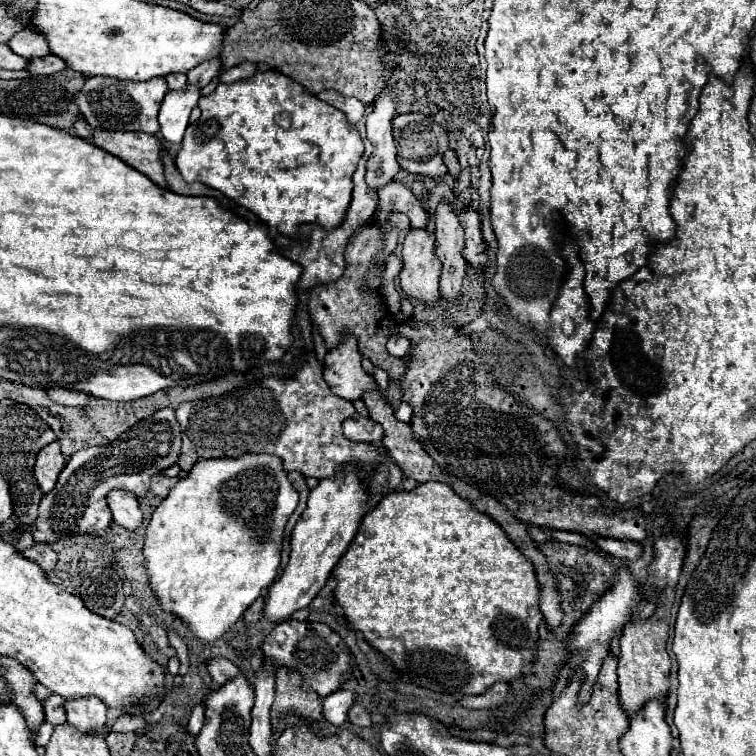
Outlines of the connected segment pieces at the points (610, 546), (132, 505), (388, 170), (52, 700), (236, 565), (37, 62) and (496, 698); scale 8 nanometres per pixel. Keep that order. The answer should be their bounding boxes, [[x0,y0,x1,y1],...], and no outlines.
[[595,537,639,559],[109,491,143,531],[365,81,399,189],[43,695,67,725],[143,453,297,643],[29,55,67,75],[461,683,511,709]]

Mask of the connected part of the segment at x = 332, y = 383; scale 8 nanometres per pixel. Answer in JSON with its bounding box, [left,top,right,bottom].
[323,337,377,401]

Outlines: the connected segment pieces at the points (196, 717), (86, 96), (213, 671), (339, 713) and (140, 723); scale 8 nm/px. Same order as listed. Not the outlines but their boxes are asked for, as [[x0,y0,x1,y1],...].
[[189,703,205,735],[75,77,167,133],[207,659,243,687],[323,691,353,725],[113,715,145,733]]

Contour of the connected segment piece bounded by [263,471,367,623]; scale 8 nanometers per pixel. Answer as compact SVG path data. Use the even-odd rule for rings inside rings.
M339 471L335 479L323 479L311 491L307 509L297 521L291 533L291 553L289 563L281 571L281 577L269 587L263 603L263 615L271 623L281 623L291 619L291 615L307 607L321 587L325 585L329 573L339 563L349 543L353 541L357 527L367 511L367 493L363 483L355 479L355 471Z

